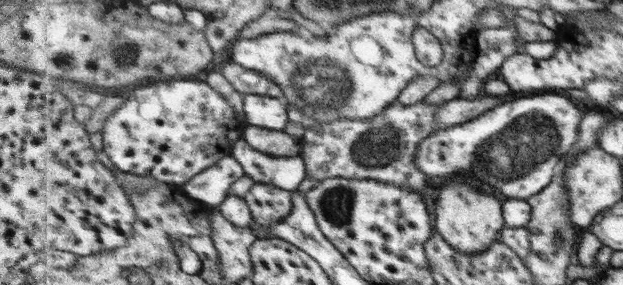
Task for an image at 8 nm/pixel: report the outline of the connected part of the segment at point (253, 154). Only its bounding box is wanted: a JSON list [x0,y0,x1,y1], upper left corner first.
[232,139,307,191]

